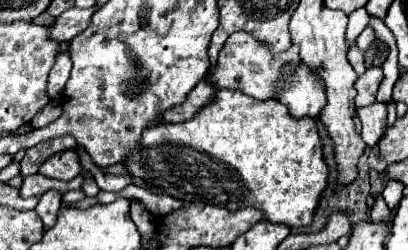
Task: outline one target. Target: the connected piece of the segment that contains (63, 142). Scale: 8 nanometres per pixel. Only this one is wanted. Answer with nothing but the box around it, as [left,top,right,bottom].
[21,136,77,178]

